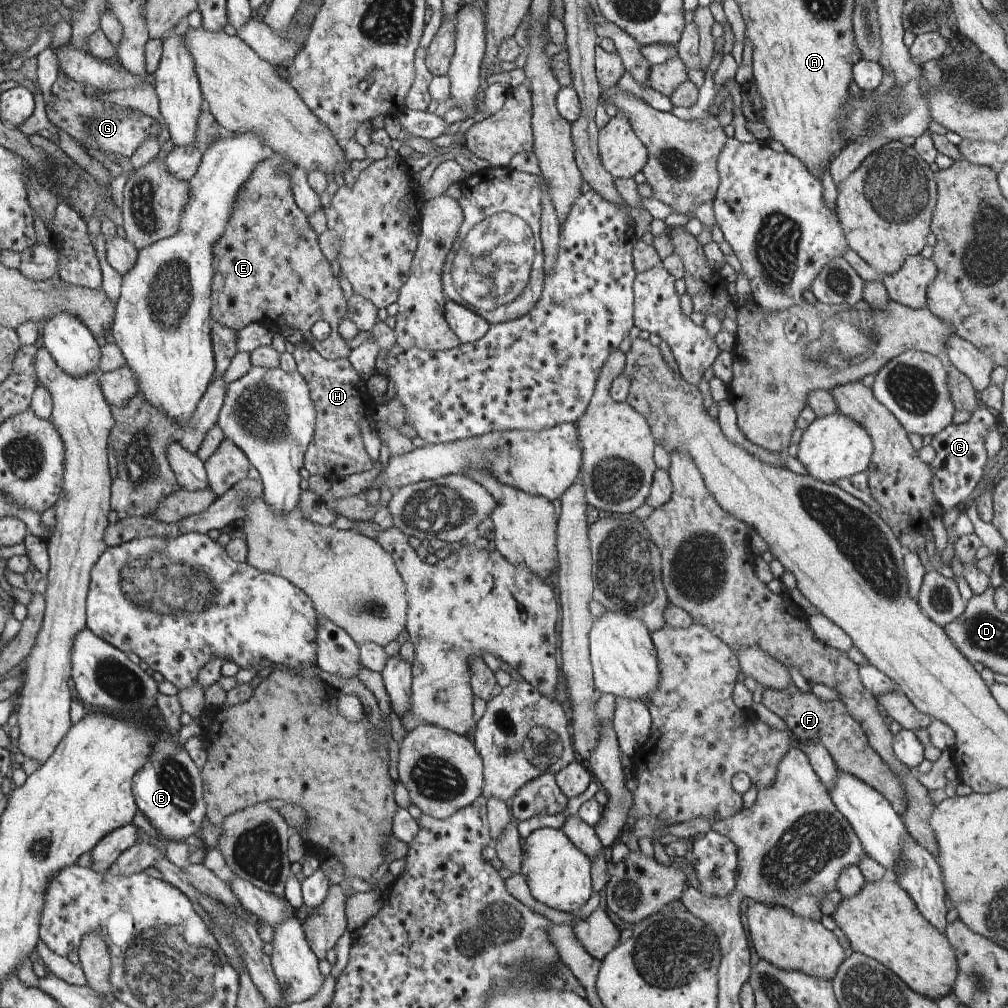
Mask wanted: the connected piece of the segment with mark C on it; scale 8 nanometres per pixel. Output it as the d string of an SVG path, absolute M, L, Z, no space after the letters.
M980 405L966 422L952 423L933 436L931 445L936 451L936 456L931 462L934 470L932 492L944 510L950 511L961 502L965 503L984 476L984 466L989 459L984 440L990 428L995 428L998 420L991 409Z

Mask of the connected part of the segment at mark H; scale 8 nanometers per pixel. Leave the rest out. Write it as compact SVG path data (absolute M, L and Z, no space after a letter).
M296 346L292 356L296 361L296 368L312 386L312 402L316 402L316 414L320 414L320 422L316 422L316 438L312 437L312 446L308 445L308 458L304 458L304 466L311 475L322 475L336 478L366 472L372 468L372 460L366 452L364 438L360 432L360 422L368 420L370 426L376 414L375 403L369 393L367 381L355 370L348 358L329 361L318 354L313 348L299 348Z

